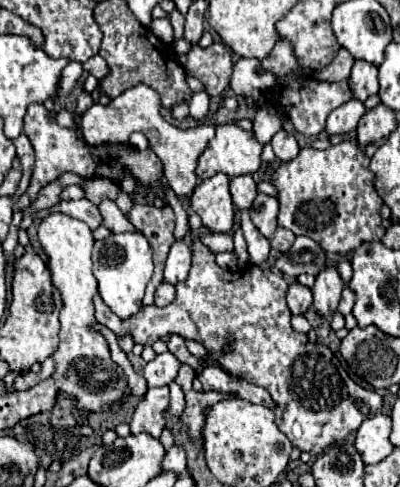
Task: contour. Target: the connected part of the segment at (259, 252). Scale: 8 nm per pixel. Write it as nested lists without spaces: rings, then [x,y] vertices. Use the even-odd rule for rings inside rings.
[[[244,209],[240,213],[240,219],[242,219],[242,229],[244,229],[244,237],[246,237],[246,243],[248,243],[248,255],[250,255],[250,265],[262,265],[266,259],[268,259],[268,253],[270,253],[270,241],[266,237],[260,235],[260,231],[252,225],[250,221],[250,211]]]

